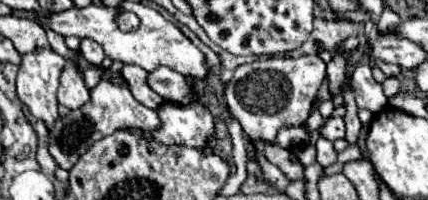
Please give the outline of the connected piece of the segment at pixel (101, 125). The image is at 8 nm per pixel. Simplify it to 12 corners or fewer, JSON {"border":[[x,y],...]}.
{"border":[[101,80],[89,104],[49,130],[49,152],[71,170],[121,128],[157,132],[161,118],[127,80]]}

